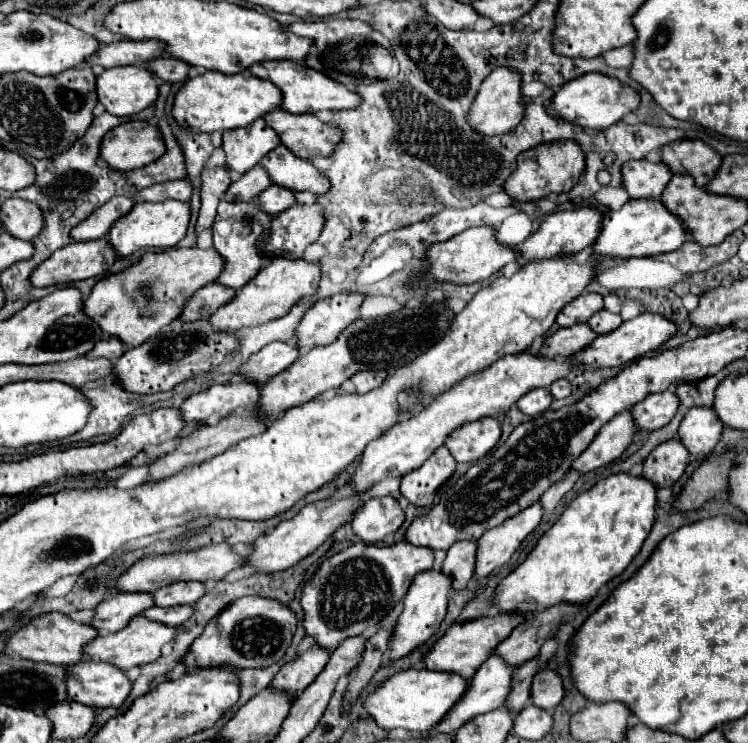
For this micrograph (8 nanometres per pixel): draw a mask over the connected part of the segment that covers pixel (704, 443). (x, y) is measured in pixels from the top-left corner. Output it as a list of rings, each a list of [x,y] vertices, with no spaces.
[[[692,407],[680,423],[678,437],[690,455],[706,457],[714,451],[716,443],[720,441],[722,429],[724,425],[714,413],[714,409]]]

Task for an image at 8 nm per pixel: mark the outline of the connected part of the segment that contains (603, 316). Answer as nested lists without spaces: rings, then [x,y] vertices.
[[[600,309],[596,315],[592,315],[592,317],[588,319],[588,325],[590,325],[596,333],[604,335],[604,333],[610,333],[610,331],[614,331],[616,327],[620,327],[620,325],[622,325],[622,317],[616,315],[616,313],[610,313],[608,309]]]

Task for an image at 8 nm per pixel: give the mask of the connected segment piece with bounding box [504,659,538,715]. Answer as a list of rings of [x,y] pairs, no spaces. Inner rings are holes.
[[[536,659],[514,669],[510,693],[508,693],[508,699],[504,701],[504,707],[508,707],[508,711],[512,711],[514,715],[518,715],[518,711],[522,711],[526,707],[526,703],[530,701],[530,683],[532,683],[532,677],[536,675],[536,671],[538,671]]]

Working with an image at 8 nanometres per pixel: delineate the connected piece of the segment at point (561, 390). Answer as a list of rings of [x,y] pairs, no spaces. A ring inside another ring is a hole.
[[[558,379],[556,383],[550,385],[550,393],[554,395],[554,399],[564,399],[568,397],[572,391],[572,383],[568,379]]]

